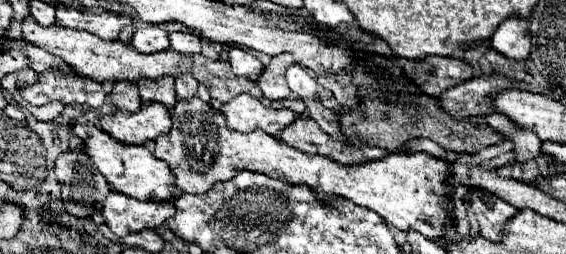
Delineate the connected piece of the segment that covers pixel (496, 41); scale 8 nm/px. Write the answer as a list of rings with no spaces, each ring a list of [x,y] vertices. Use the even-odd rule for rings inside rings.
[[[530,18],[504,20],[490,40],[490,48],[510,60],[526,60],[530,54]]]

